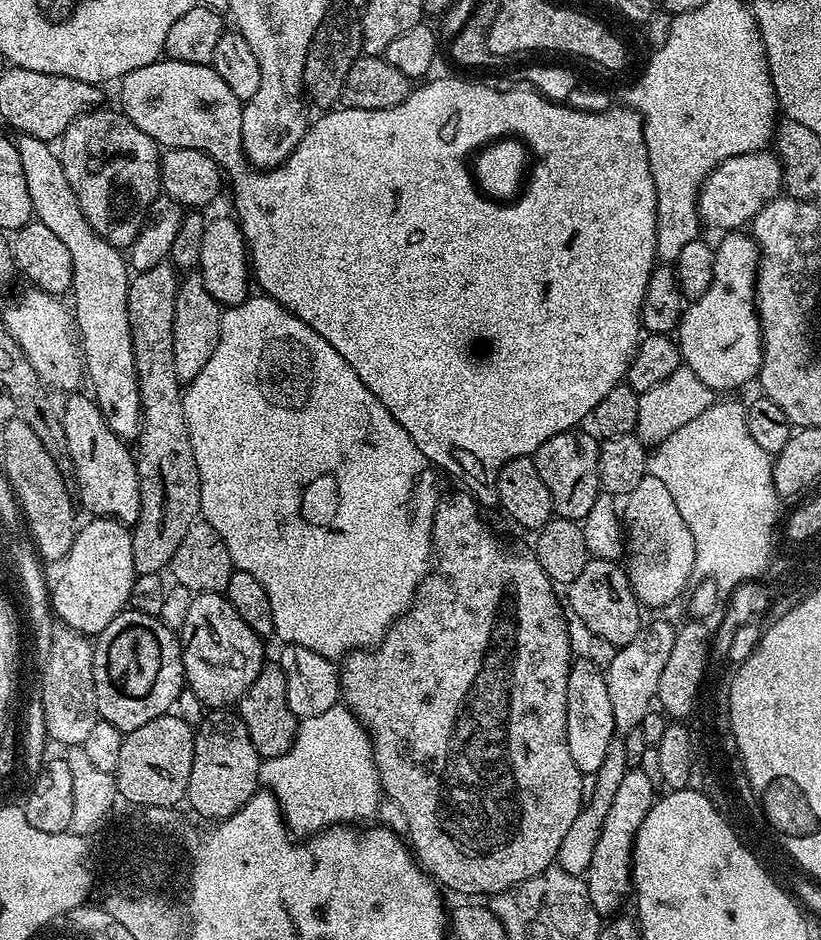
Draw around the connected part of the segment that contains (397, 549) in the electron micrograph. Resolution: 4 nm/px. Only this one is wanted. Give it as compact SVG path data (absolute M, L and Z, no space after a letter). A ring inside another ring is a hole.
M263 294L249 295L243 304L229 307L221 315L218 346L214 350L210 362L206 362L206 366L202 368L202 374L198 374L198 378L191 380L187 387L183 389L182 399L184 401L184 419L188 422L188 433L192 439L192 449L196 455L198 470L200 471L200 510L203 519L210 526L214 526L216 533L224 540L224 545L230 554L233 565L241 572L254 574L254 578L258 578L258 582L262 582L262 587L266 590L266 598L270 598L270 610L274 614L275 635L277 637L281 636L284 640L289 640L289 645L297 648L309 648L329 658L343 658L349 652L368 650L379 644L385 634L388 633L389 626L408 611L408 605L412 603L412 597L416 594L416 588L430 571L430 561L434 556L432 519L436 513L436 502L438 499L436 480L432 477L433 469L430 467L428 459L421 454L418 446L414 446L410 434L406 434L406 430L388 413L386 406L382 406L382 402L378 402L378 398L364 385L362 378L358 378L358 374L354 374L354 370L350 370L346 358L342 358L342 354L338 354L338 350L334 350L334 346L330 346L330 342L326 342L326 338L318 335L310 325L302 322L295 314L288 311L283 304L279 304L271 296Z

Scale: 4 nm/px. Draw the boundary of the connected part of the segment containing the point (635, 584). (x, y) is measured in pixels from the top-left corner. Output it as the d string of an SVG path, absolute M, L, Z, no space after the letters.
M651 474L646 475L642 478L638 485L635 486L634 490L629 496L625 497L624 504L626 504L626 510L624 509L622 518L626 523L626 571L628 573L628 581L632 586L632 592L636 596L636 601L640 603L641 607L648 608L662 608L672 603L685 588L690 576L694 574L696 564L696 551L694 550L694 540L690 535L690 530L682 521L682 516L678 513L678 508L674 505L673 498L670 495L670 490L667 490L666 486L663 485L658 478L654 478Z

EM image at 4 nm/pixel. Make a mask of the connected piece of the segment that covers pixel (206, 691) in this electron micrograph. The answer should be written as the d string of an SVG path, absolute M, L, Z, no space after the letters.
M201 592L191 597L192 605L184 612L184 625L178 628L178 636L182 641L184 653L184 679L187 687L204 704L209 704L209 709L220 710L225 706L232 706L243 696L244 691L258 678L260 669L266 663L264 657L265 641L238 618L234 606L223 596L214 592Z

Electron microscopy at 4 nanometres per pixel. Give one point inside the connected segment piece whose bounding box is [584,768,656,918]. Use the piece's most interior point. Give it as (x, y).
(608, 879)

